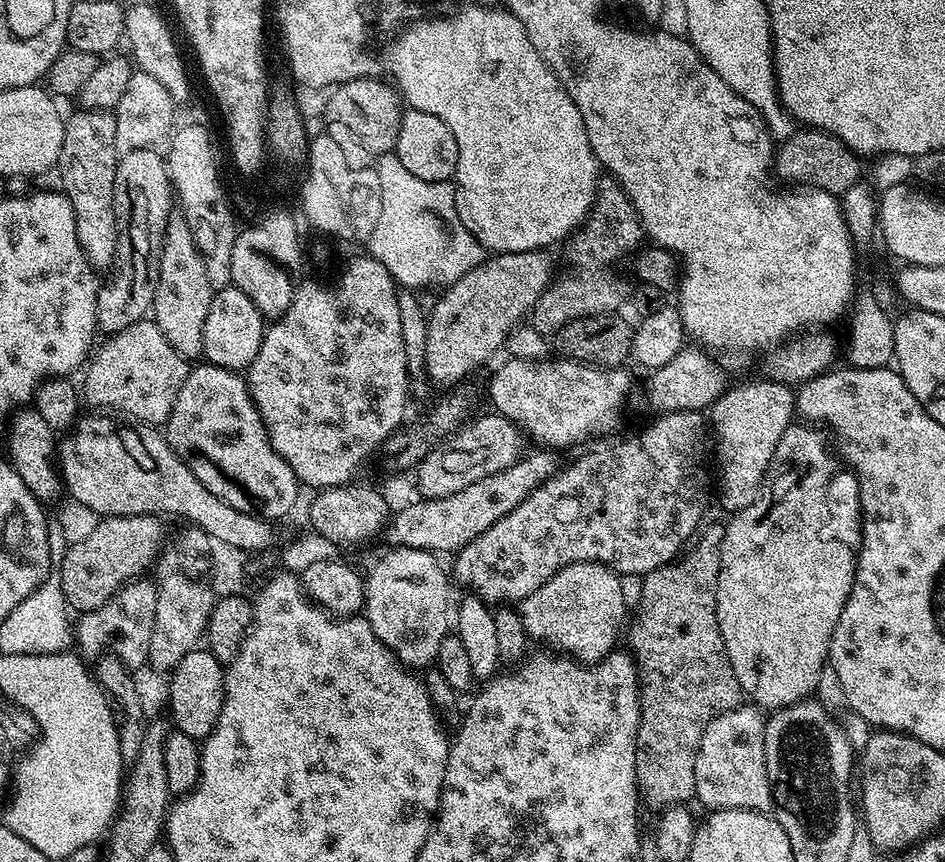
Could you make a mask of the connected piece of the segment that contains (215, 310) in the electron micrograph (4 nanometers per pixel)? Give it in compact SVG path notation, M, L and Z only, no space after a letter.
M225 286L213 295L212 305L204 323L203 359L209 364L217 364L233 370L247 369L254 362L266 331L265 317L260 315L258 306L242 289Z

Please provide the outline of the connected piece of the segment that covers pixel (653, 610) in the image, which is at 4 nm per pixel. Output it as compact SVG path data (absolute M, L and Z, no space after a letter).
M719 531L708 532L696 544L693 552L685 551L683 555L672 561L655 568L647 573L640 581L640 603L635 605L636 617L631 617L630 627L626 632L626 640L632 643L630 655L636 665L638 683L640 685L640 728L636 732L636 786L638 796L655 810L663 810L669 804L684 804L693 799L696 791L696 779L694 778L694 762L696 752L700 749L700 739L704 728L713 720L719 712L725 712L730 708L738 708L742 703L742 693L738 686L738 678L734 678L734 666L730 666L730 658L726 654L726 646L722 642L722 634L718 626L718 614L716 613L716 583L718 582L718 570L720 569L720 542L722 536Z

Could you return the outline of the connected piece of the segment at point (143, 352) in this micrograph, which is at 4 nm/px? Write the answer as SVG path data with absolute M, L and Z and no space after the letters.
M152 318L134 322L126 326L126 330L111 333L105 340L108 341L95 349L83 369L83 399L88 399L96 410L111 410L136 422L163 425L178 398L178 390L182 390L182 382L188 376L189 361L166 342L162 330Z

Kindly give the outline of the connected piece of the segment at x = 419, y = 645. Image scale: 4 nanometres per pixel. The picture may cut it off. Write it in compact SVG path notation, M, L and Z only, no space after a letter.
M412 547L389 550L365 579L364 617L401 664L422 670L435 661L442 638L450 630L449 577L433 552Z

